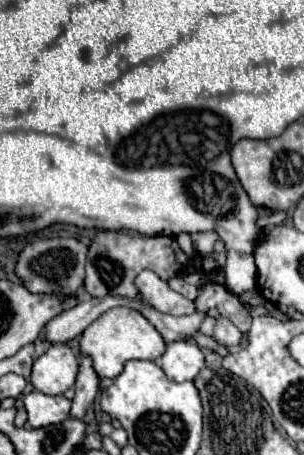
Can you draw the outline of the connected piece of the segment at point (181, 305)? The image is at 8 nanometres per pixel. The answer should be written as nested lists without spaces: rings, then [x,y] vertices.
[[[144,270],[138,274],[136,286],[142,294],[142,300],[160,312],[166,312],[172,316],[182,316],[182,314],[192,314],[196,310],[196,304],[192,300],[174,292],[168,286],[168,282],[164,282],[158,274],[154,274],[150,270]]]

